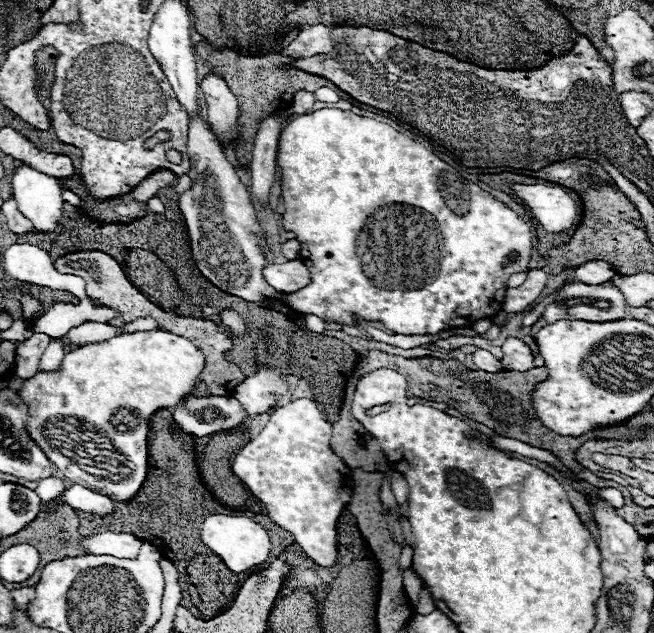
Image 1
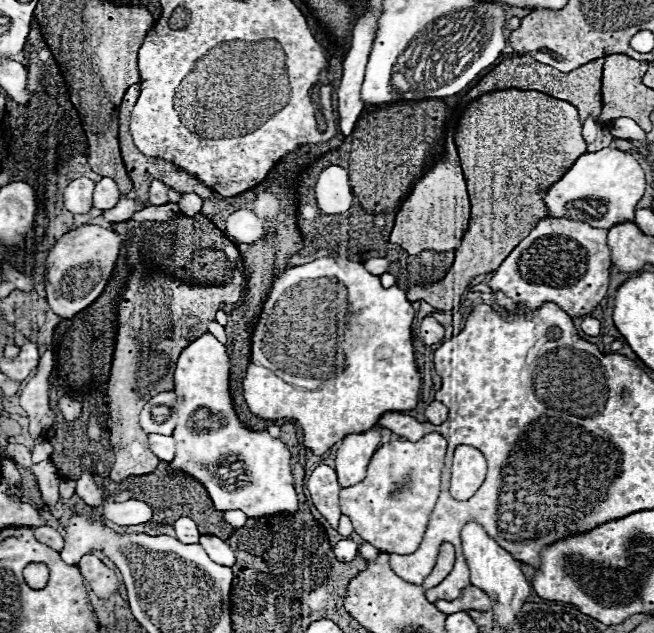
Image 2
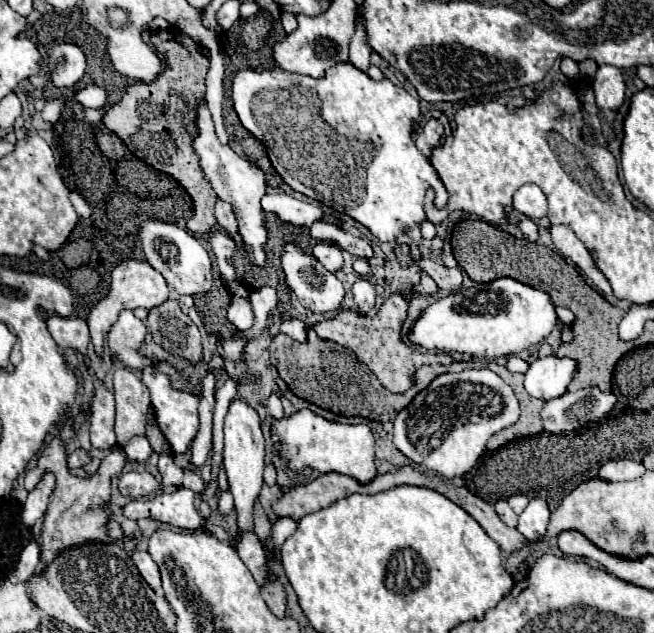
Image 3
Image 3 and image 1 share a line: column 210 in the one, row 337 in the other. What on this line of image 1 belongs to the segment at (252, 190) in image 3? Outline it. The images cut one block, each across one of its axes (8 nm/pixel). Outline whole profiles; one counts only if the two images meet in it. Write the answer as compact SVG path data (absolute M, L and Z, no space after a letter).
M166 330L136 332L66 352L60 372L38 372L34 378L24 380L20 396L28 400L30 420L42 420L42 424L46 424L48 420L74 416L104 430L110 442L132 462L132 474L126 480L112 484L108 478L80 474L80 468L74 468L74 464L52 462L74 484L104 494L116 502L130 502L148 476L146 436L150 416L158 408L176 406L190 396L204 366L206 360L202 350L188 338Z

